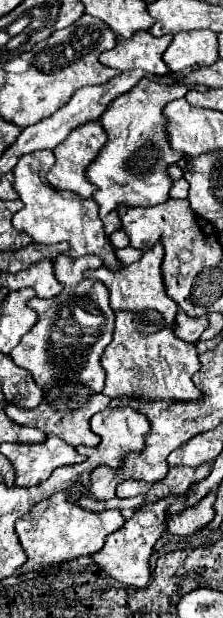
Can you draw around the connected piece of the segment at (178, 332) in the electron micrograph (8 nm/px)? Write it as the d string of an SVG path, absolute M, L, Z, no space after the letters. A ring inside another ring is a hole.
M183 310L177 312L175 316L175 336L185 340L185 342L197 342L201 332L207 328L207 318L205 316L199 316L199 318L191 318L187 316Z

